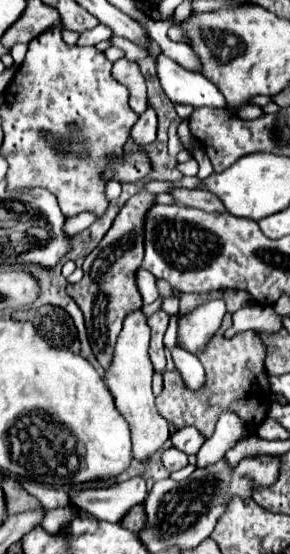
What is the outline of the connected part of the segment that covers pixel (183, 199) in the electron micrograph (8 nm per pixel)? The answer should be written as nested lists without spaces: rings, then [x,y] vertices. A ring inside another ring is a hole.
[[[173,190],[171,192],[179,204],[183,206],[191,206],[191,208],[199,208],[199,210],[207,210],[207,212],[225,212],[223,202],[207,190]]]

